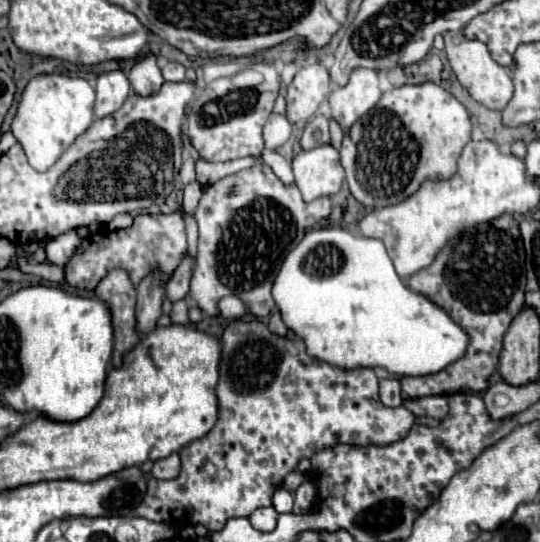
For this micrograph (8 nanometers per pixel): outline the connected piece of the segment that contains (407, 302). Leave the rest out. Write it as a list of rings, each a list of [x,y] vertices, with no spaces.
[[[328,226],[308,230],[302,242],[286,256],[276,276],[272,296],[284,324],[306,342],[308,354],[342,370],[384,368],[392,376],[438,374],[448,364],[460,360],[470,344],[470,336],[444,308],[402,282],[380,240],[354,236],[344,228]]]

